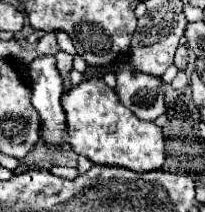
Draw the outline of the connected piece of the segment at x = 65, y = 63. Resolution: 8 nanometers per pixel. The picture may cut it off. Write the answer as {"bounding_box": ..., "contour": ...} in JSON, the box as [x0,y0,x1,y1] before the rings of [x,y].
{"bounding_box":[57,51,73,91],"contour":[[[59,51],[57,55],[57,69],[61,73],[61,79],[63,79],[63,91],[69,89],[69,73],[71,73],[71,63],[73,63],[73,55],[65,53],[65,51]]]}

